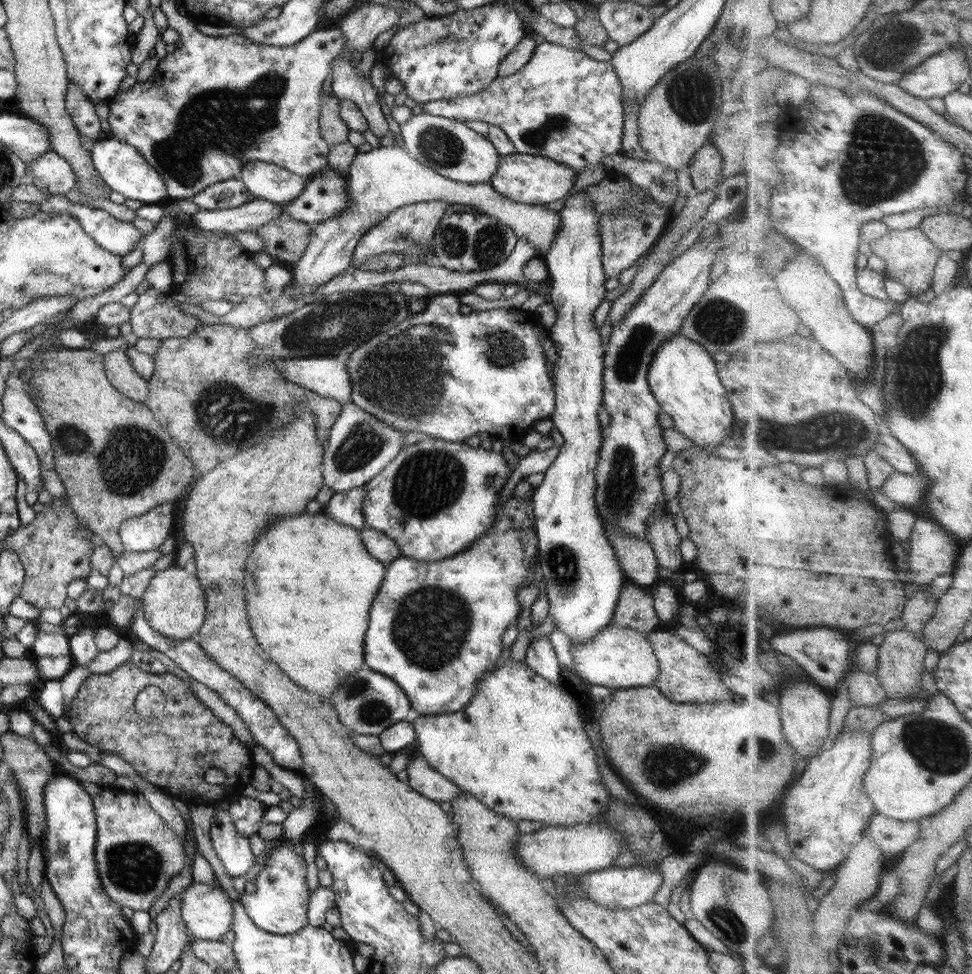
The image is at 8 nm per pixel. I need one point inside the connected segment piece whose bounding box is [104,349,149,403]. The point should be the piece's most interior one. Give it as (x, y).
(118, 368)

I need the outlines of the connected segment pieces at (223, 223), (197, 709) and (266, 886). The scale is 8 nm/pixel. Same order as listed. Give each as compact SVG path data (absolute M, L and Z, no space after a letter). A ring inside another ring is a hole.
M255 199L253 202L224 210L200 209L198 213L191 216L191 222L192 225L207 231L233 234L258 230L284 214L282 205Z
M132 661L121 664L110 674L92 674L78 689L65 708L63 717L72 724L72 731L82 740L131 764L148 782L171 796L186 800L194 792L208 802L232 800L253 779L256 764L251 750L234 736L190 688L190 685L169 672L152 674L140 670ZM146 686L157 686L167 698L165 710L144 718L135 709L136 695ZM208 768L218 768L226 776L222 784L209 784L204 779Z
M290 844L274 845L273 849L268 851L264 866L262 866L260 874L255 879L255 883L256 892L247 895L244 892L240 900L246 914L258 928L268 931L270 934L284 936L284 934L298 934L299 930L308 925L307 911L310 888L308 888L306 882L306 861L304 861L304 857L296 854Z

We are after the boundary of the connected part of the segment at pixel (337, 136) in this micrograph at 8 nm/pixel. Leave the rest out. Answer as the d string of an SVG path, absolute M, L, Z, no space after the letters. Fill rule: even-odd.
M333 92L321 94L320 134L330 146L348 141L349 128L340 116L340 101Z

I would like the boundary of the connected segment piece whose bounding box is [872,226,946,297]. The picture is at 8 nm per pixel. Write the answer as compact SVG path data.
M921 227L891 230L884 238L873 244L874 252L887 262L888 277L894 277L910 288L912 296L919 296L935 286L936 269L946 252L942 250Z

